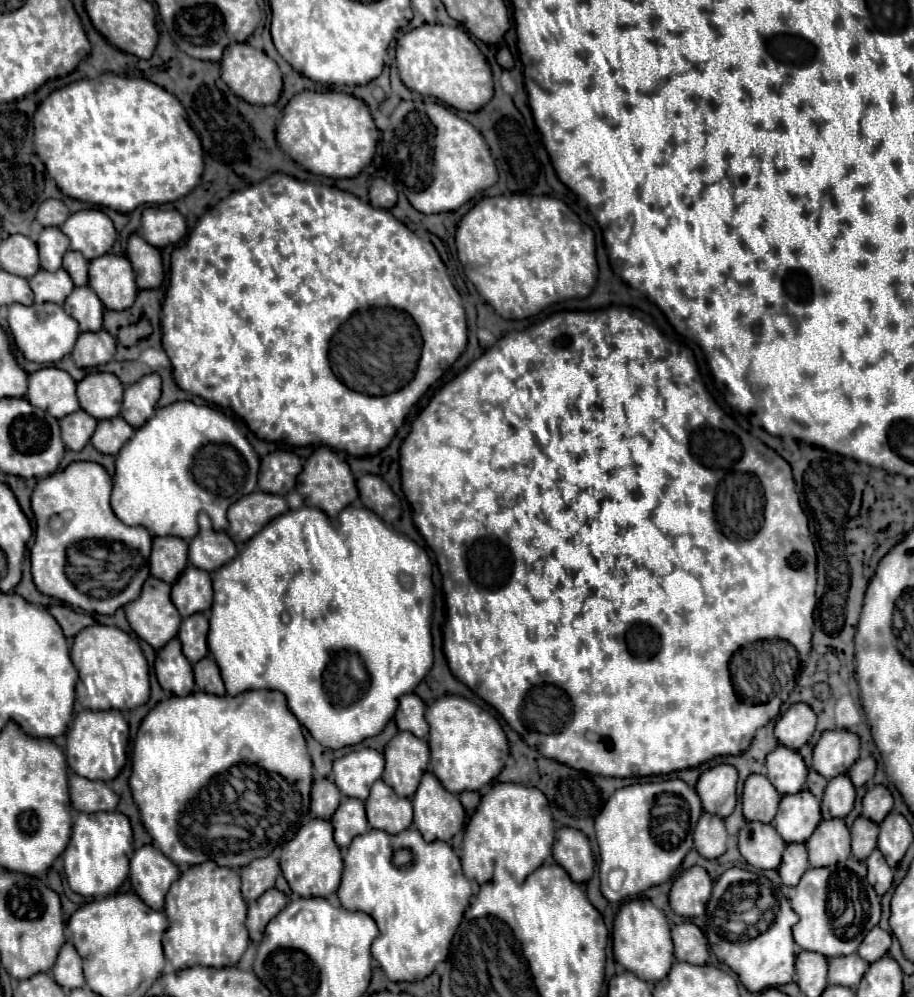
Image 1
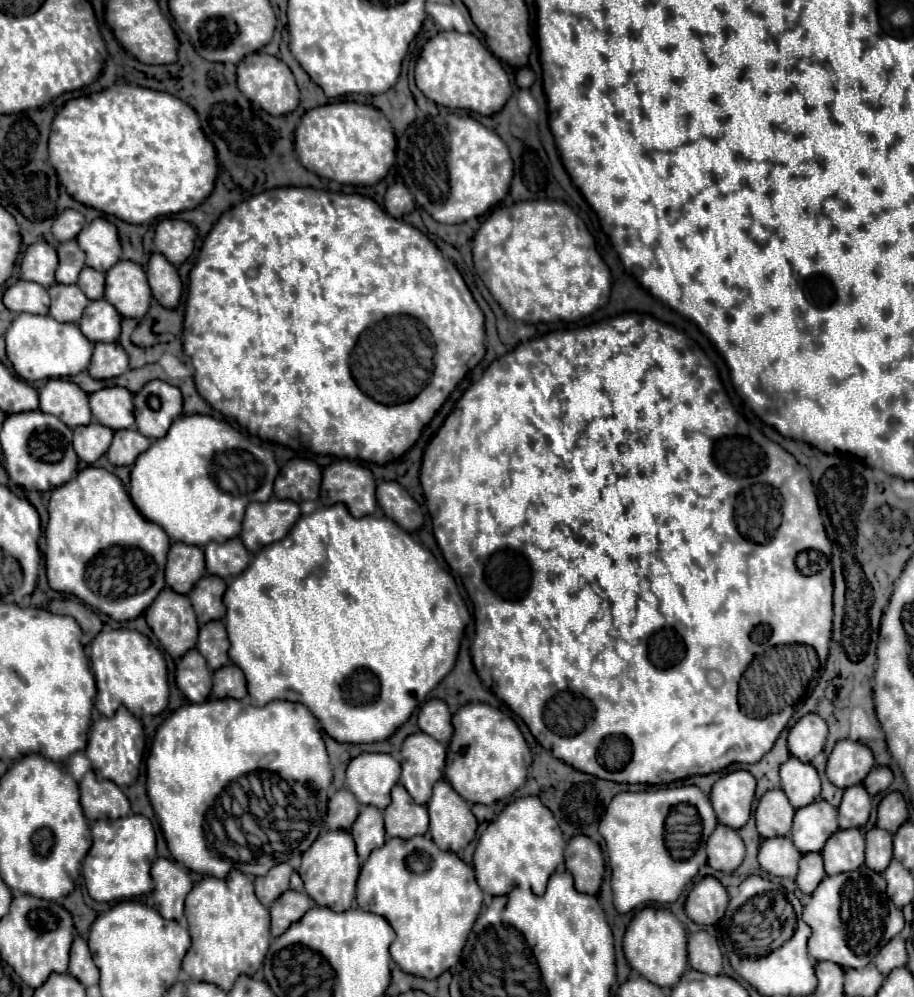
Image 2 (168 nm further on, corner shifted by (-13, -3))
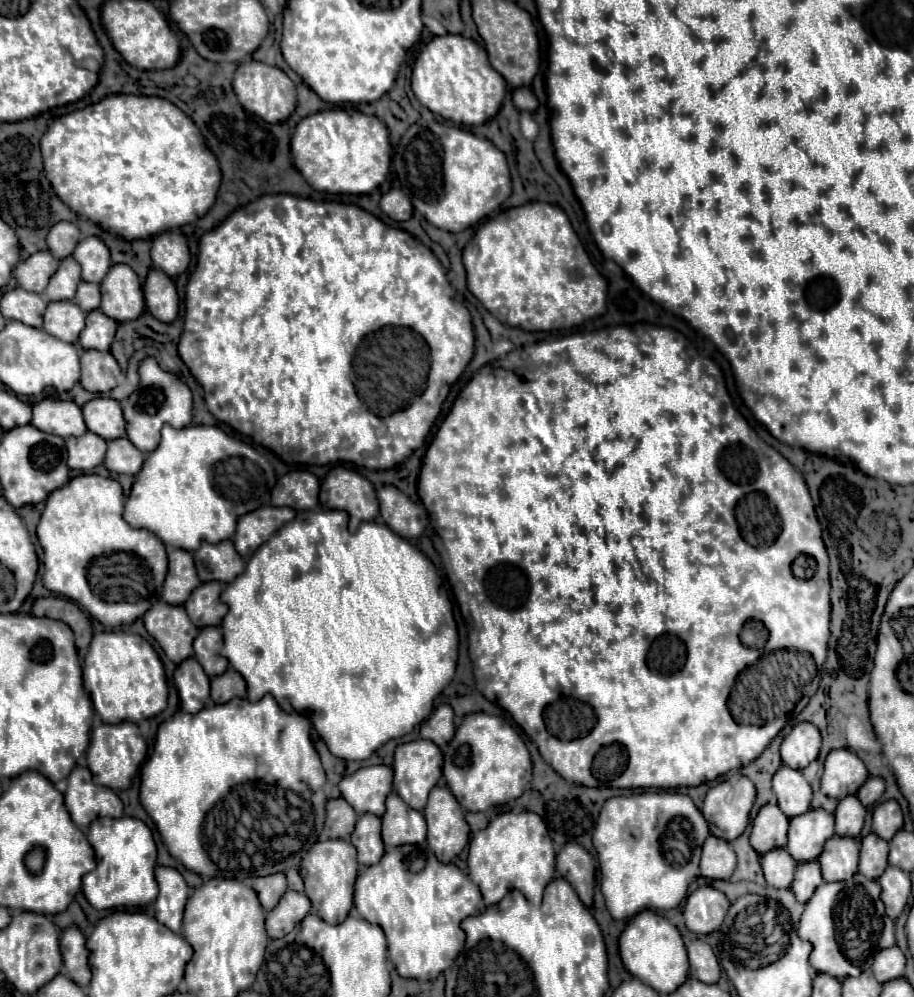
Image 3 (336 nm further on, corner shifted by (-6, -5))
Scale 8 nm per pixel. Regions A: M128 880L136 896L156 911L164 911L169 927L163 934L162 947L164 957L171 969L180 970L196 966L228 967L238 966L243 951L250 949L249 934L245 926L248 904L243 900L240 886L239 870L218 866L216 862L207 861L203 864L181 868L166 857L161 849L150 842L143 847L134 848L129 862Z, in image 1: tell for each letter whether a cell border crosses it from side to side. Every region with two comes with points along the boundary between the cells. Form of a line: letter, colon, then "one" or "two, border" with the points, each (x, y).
A: two, border (181, 868), (179, 876), (170, 885), (165, 894), (163, 910)

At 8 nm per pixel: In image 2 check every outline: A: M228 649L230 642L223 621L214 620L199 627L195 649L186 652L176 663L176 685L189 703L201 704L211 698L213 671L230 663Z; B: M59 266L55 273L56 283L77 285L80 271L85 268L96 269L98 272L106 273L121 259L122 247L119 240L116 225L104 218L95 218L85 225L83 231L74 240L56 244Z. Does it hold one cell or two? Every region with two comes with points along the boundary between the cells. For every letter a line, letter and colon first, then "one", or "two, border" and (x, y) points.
A: two, border (194, 649), (205, 660), (207, 666), (212, 671)
B: two, border (75, 238), (76, 243), (84, 252), (85, 266)

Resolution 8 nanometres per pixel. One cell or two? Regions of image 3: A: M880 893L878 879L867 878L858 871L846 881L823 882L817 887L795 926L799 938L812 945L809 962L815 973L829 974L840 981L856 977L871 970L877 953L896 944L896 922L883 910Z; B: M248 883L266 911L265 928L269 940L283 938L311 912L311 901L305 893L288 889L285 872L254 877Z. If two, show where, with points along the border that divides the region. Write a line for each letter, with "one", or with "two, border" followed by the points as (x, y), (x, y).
A: one
B: two, border (288, 889), (280, 896), (276, 904), (266, 912)

